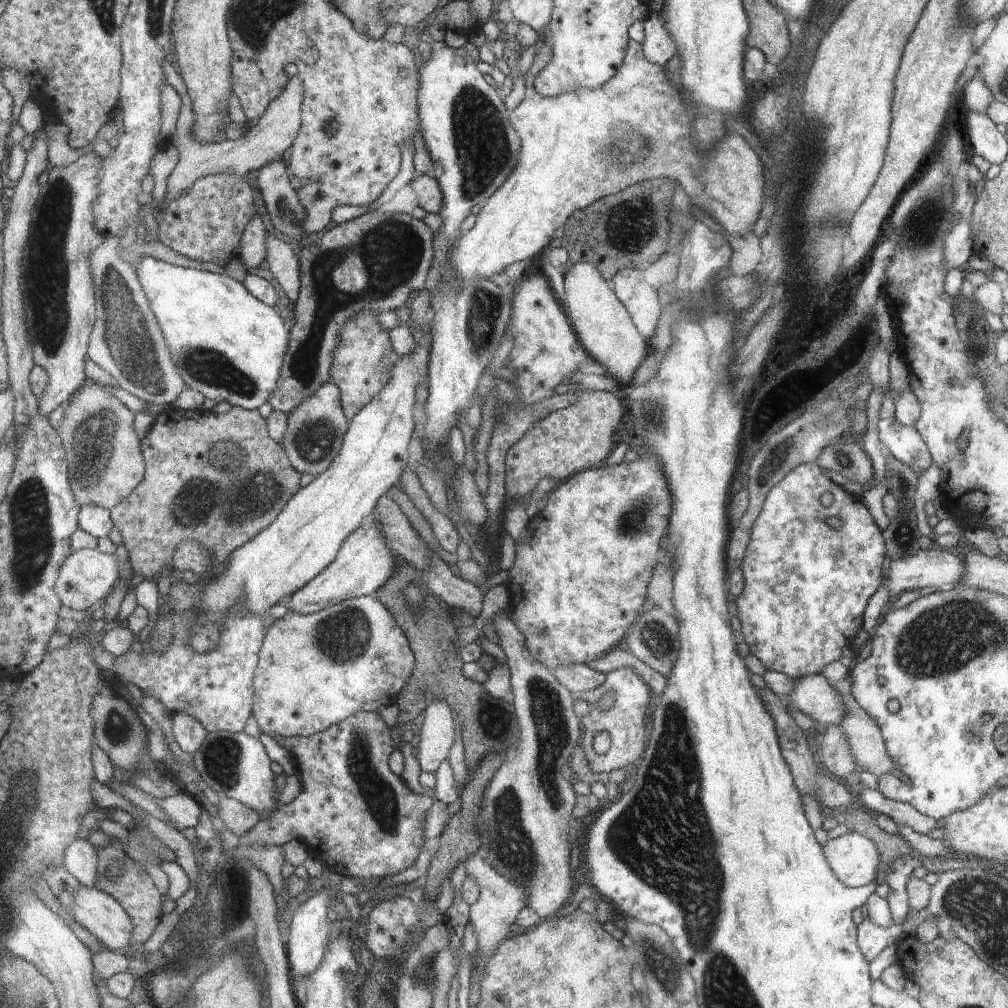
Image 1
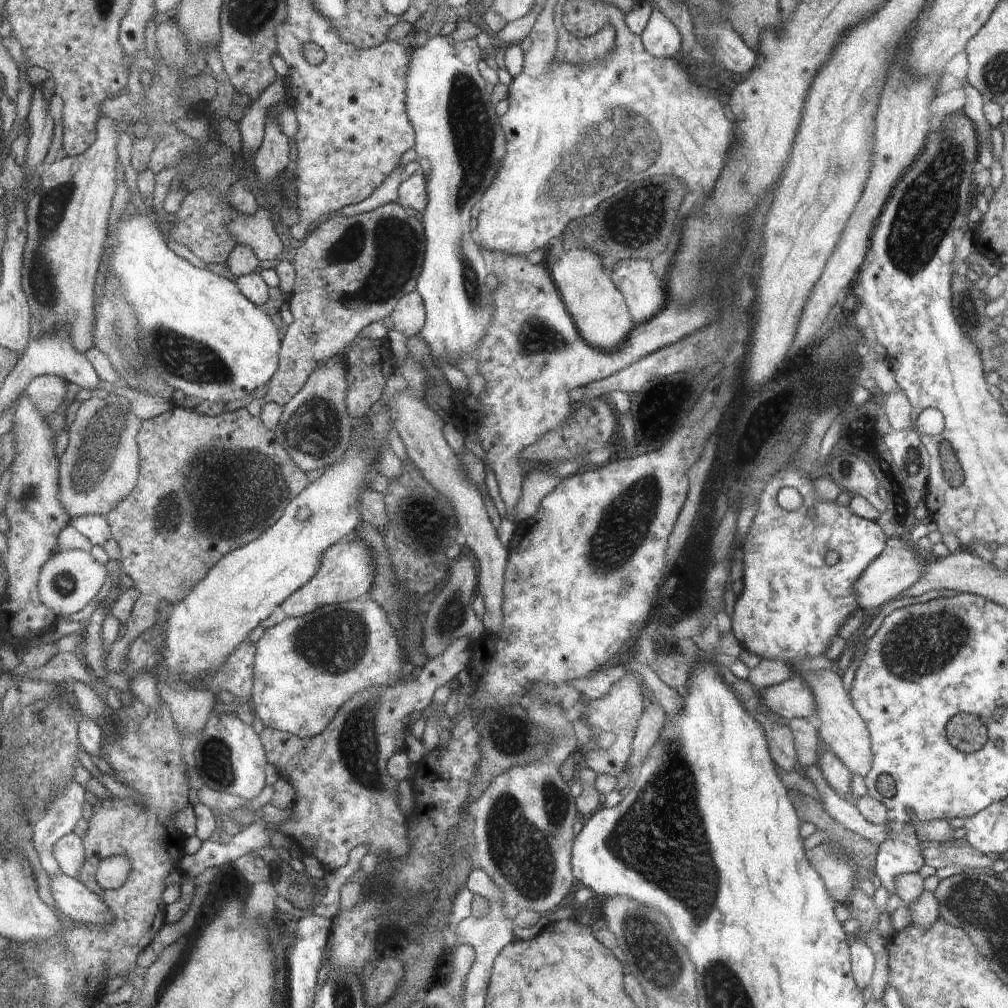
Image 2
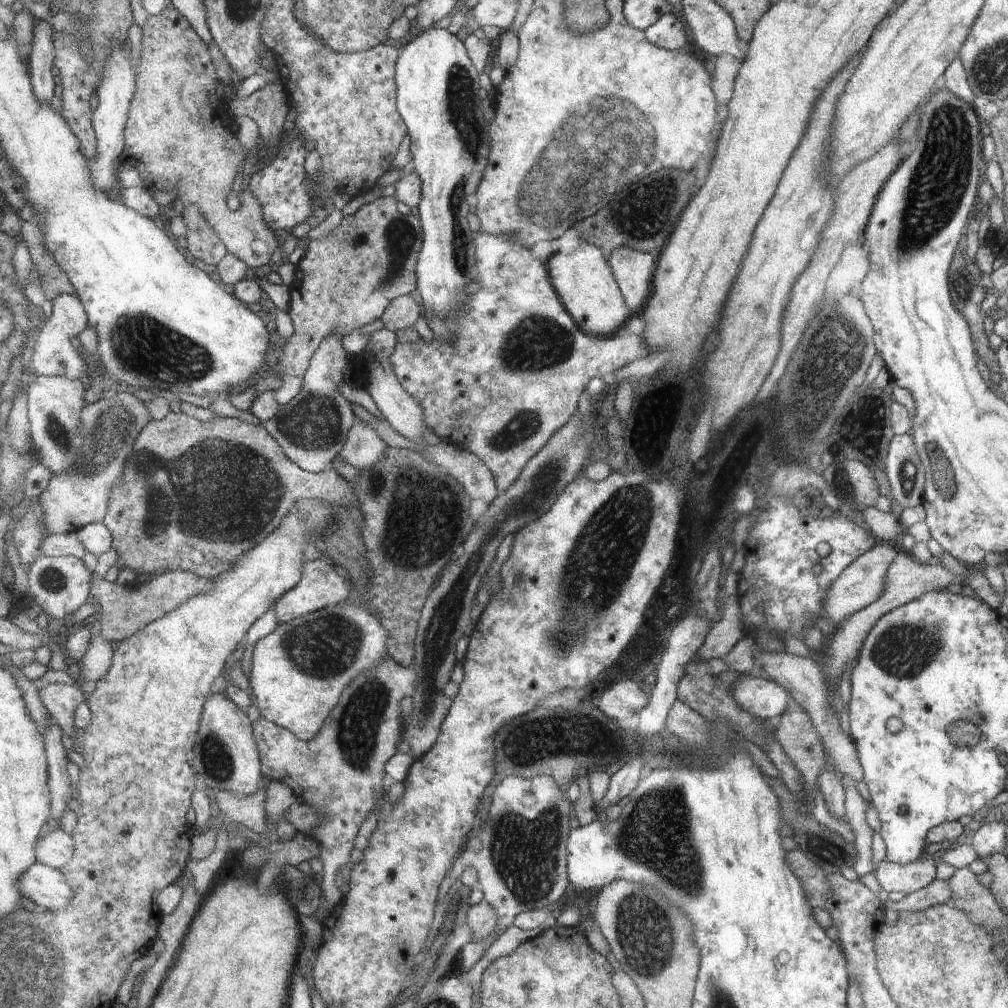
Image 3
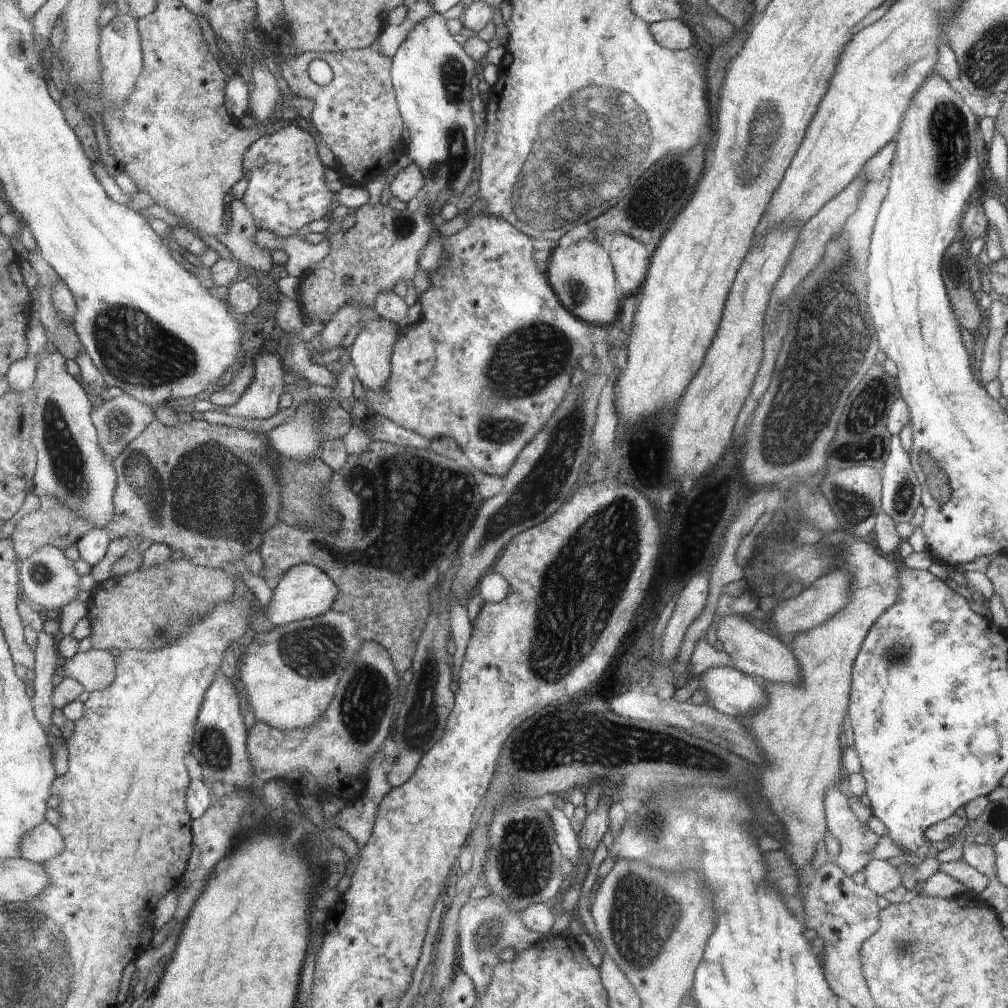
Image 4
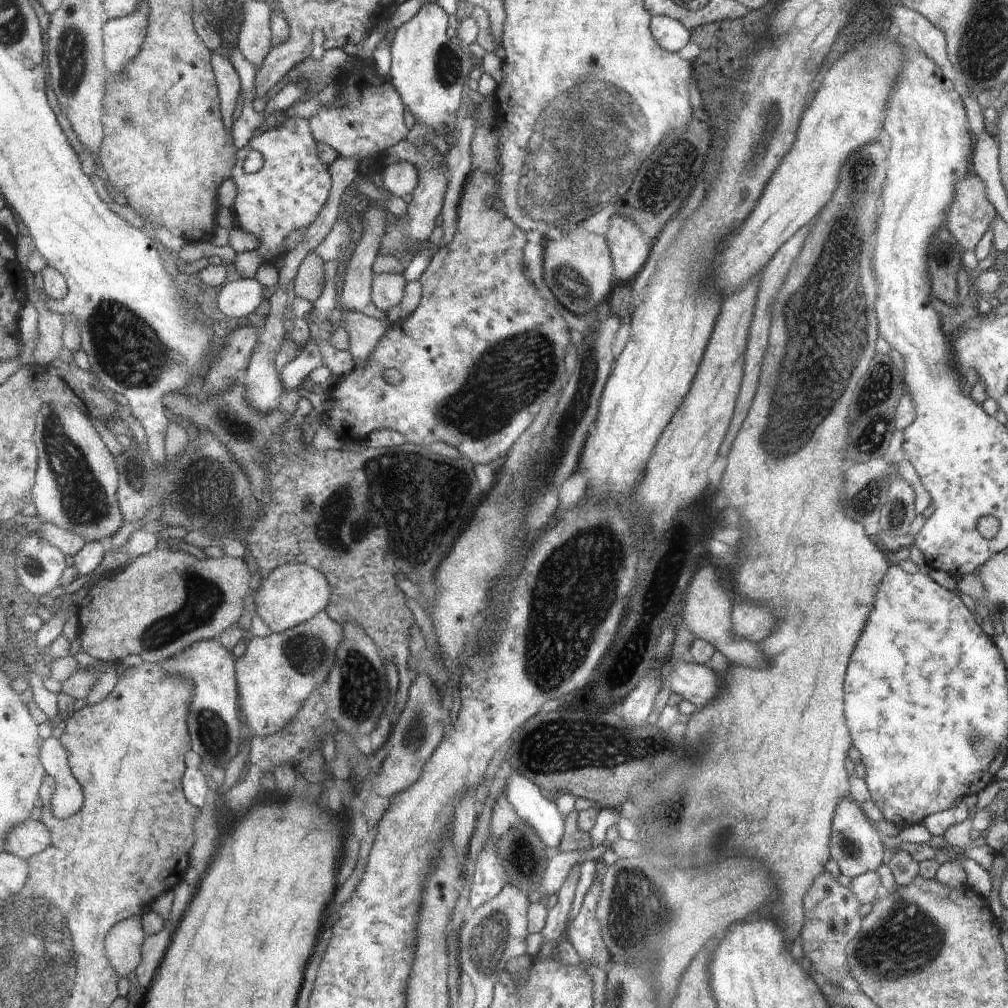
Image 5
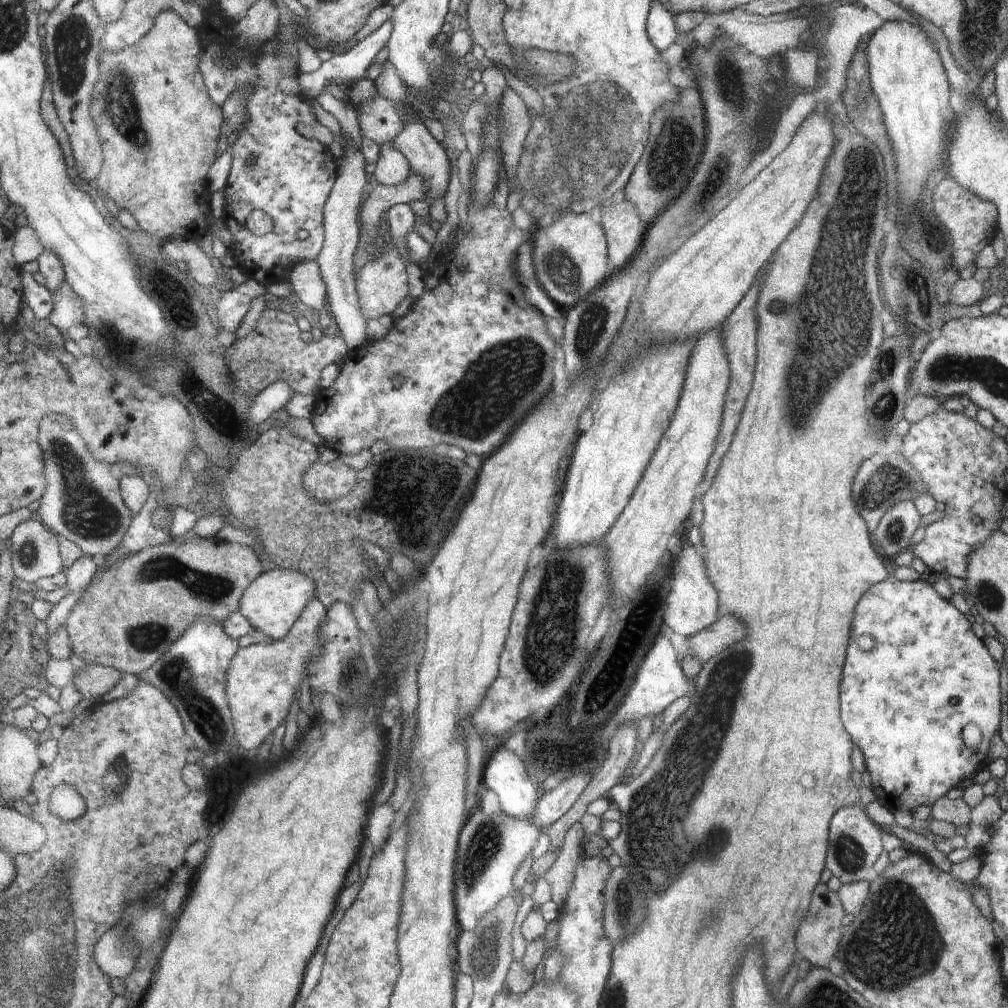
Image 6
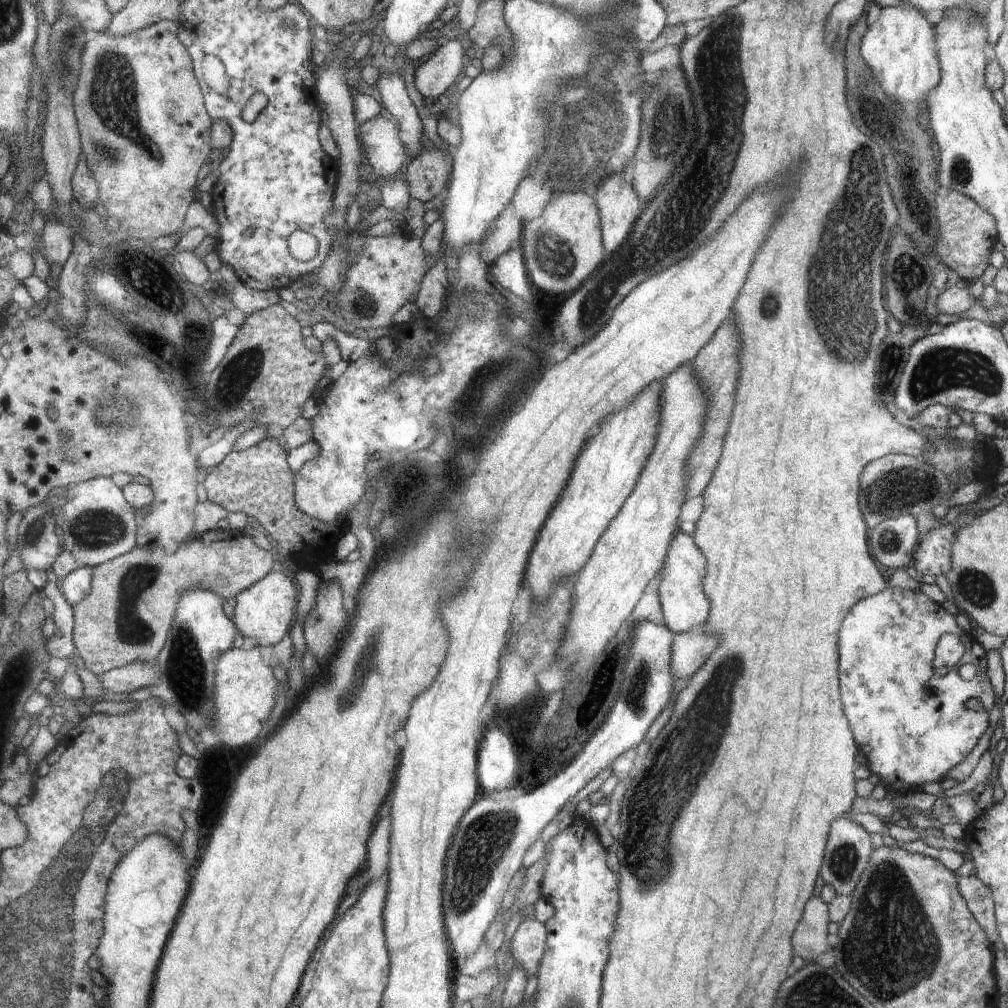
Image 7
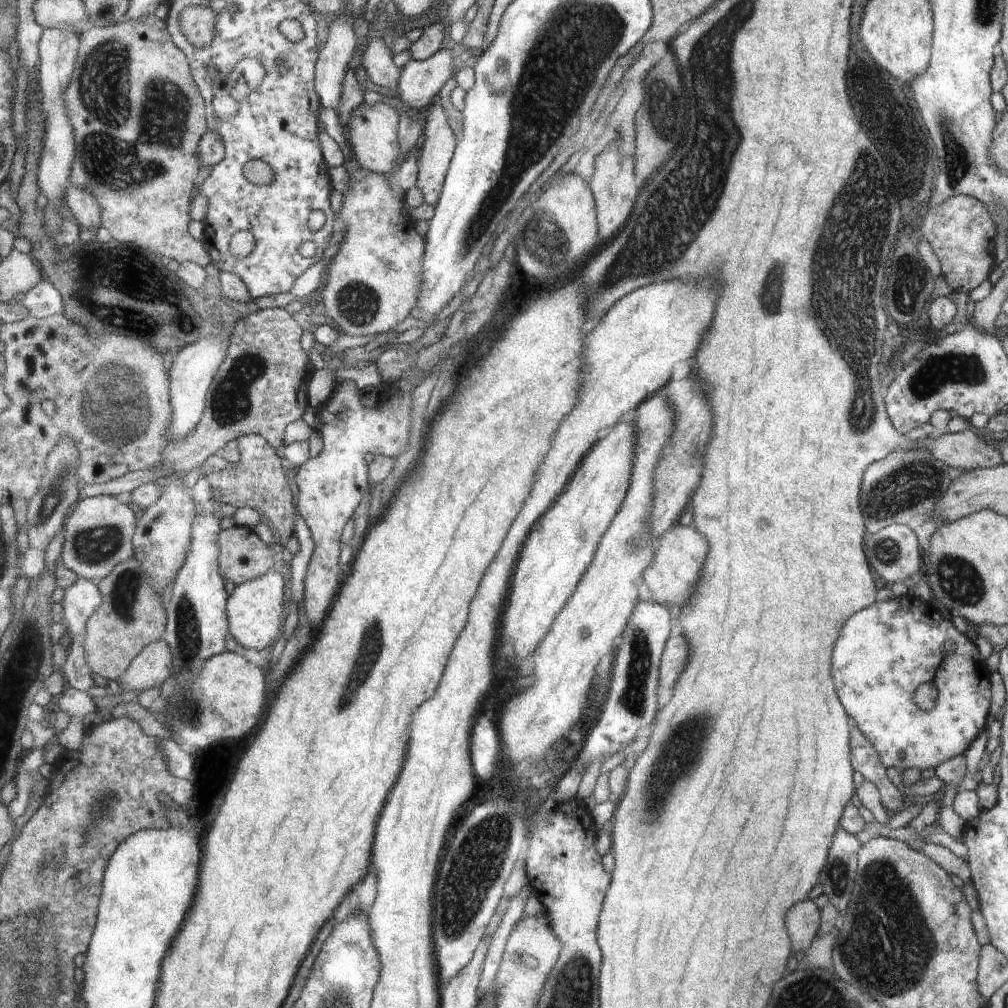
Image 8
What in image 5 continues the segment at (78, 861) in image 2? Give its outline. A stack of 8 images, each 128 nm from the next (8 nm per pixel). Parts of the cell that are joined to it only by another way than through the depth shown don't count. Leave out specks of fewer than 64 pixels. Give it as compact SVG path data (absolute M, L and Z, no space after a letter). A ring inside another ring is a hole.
M32 819L13 829L9 835L7 850L25 860L32 861L48 851L53 841L54 836L50 828L42 820Z

